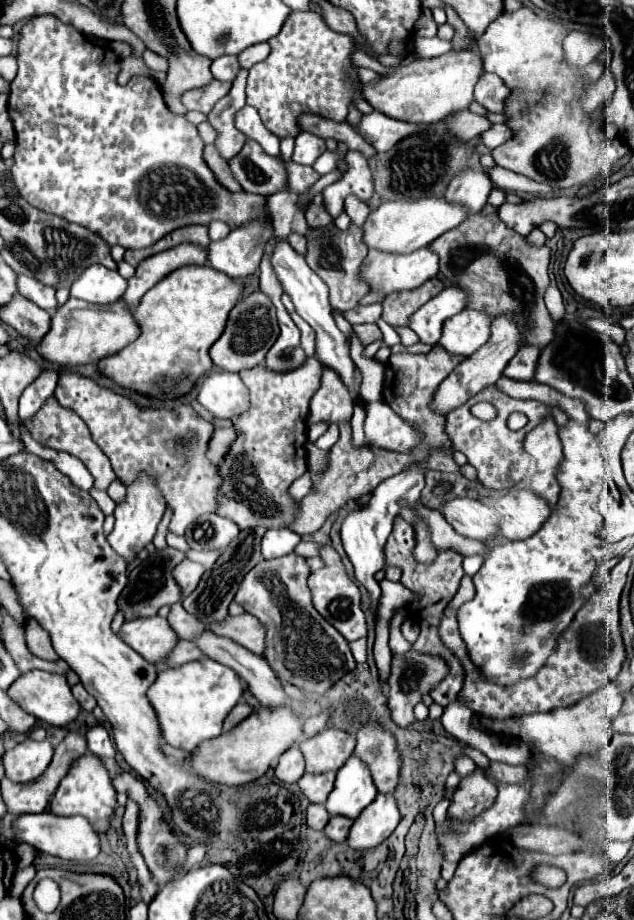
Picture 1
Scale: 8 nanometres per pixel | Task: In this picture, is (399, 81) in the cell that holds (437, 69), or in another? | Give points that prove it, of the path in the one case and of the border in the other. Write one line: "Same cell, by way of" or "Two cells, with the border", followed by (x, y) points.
Same cell, by way of (432, 78)

